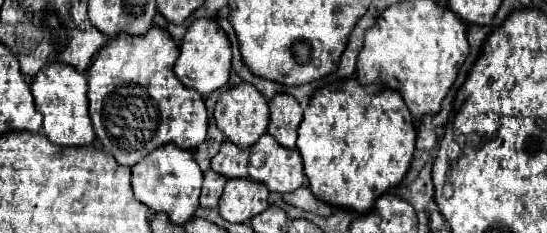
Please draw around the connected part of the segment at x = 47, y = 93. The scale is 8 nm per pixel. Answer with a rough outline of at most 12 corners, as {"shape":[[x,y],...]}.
{"shape":[[47,63],[31,83],[43,133],[91,145],[87,79]]}

